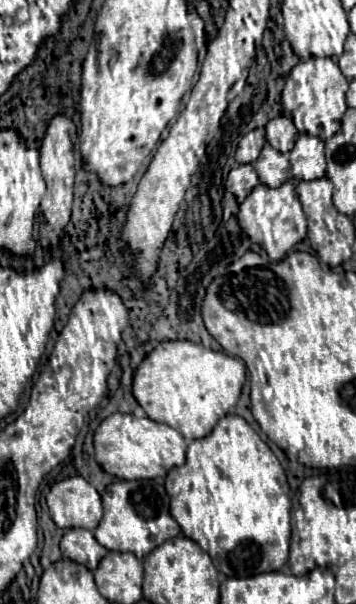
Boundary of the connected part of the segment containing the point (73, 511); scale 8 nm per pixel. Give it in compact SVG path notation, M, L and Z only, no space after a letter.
M71 477L55 483L47 493L47 507L51 519L61 529L81 527L93 531L103 517L101 497L83 477Z

